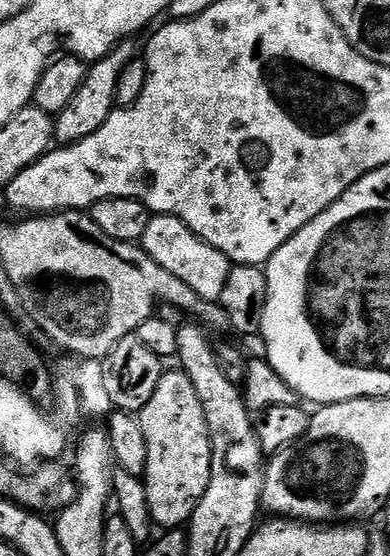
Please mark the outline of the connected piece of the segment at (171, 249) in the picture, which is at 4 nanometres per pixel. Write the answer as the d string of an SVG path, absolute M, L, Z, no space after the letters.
M153 215L146 227L142 248L149 261L158 263L166 271L170 271L174 279L182 279L182 283L186 283L186 287L190 287L194 295L198 295L203 301L219 302L222 287L226 287L229 259L222 255L222 251L210 247L198 235L194 235L194 231L190 231L190 227L182 223L182 219Z

